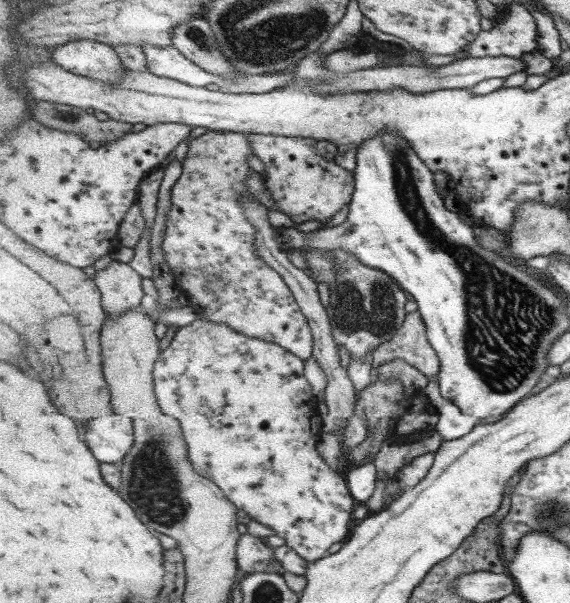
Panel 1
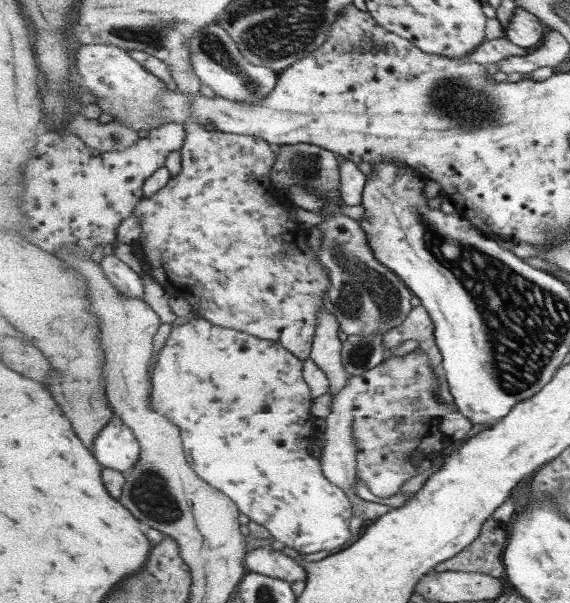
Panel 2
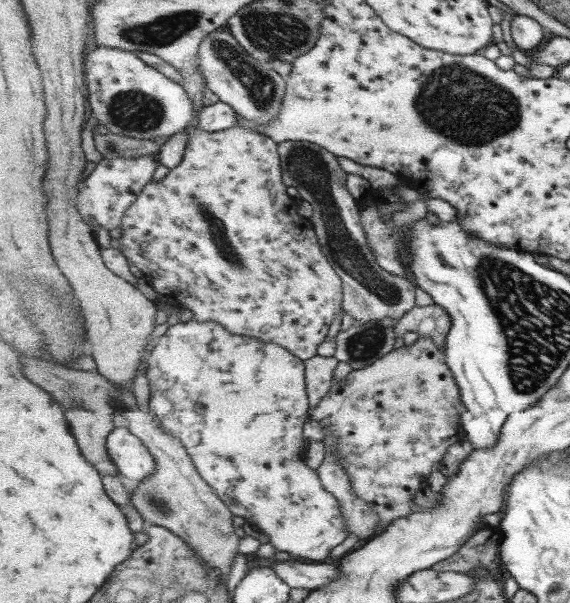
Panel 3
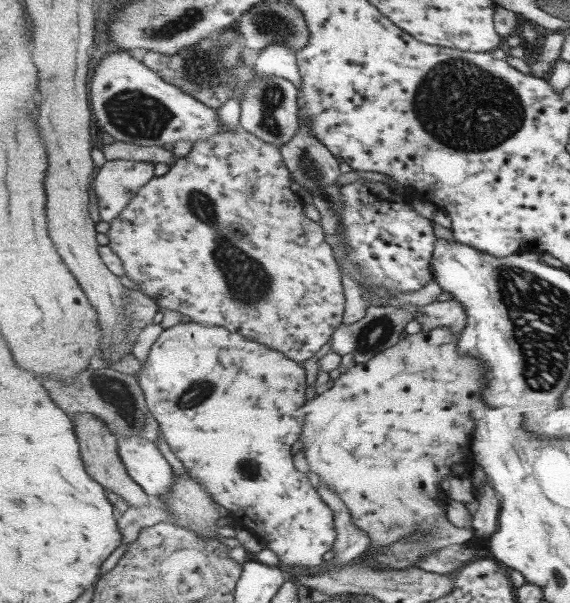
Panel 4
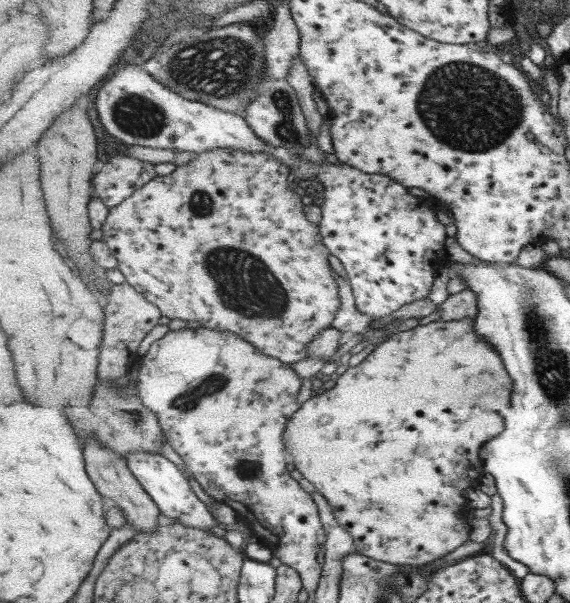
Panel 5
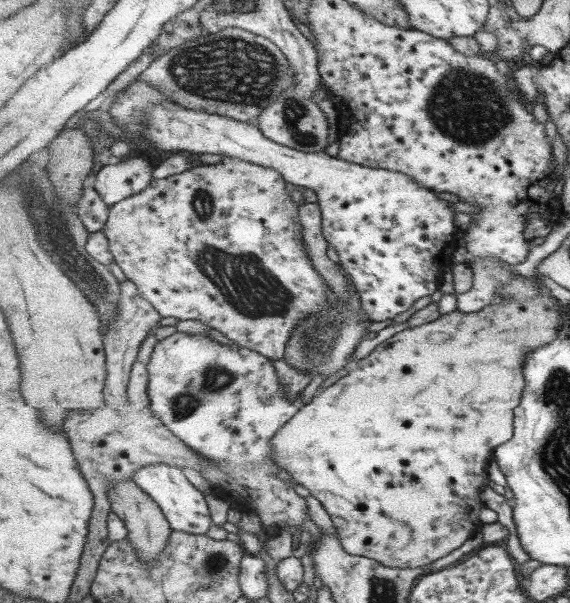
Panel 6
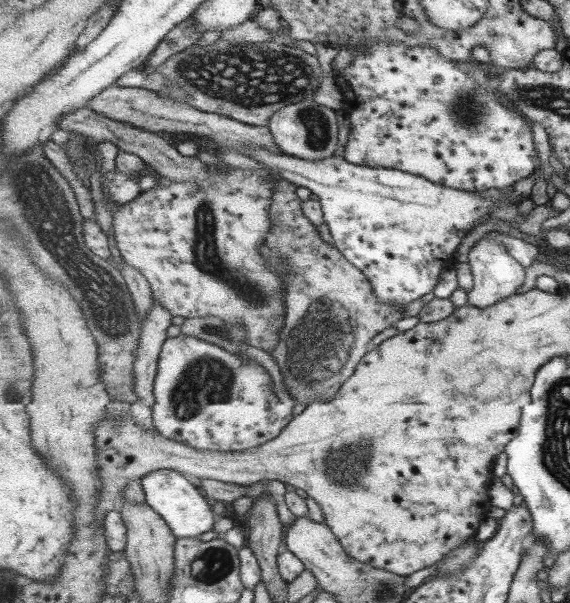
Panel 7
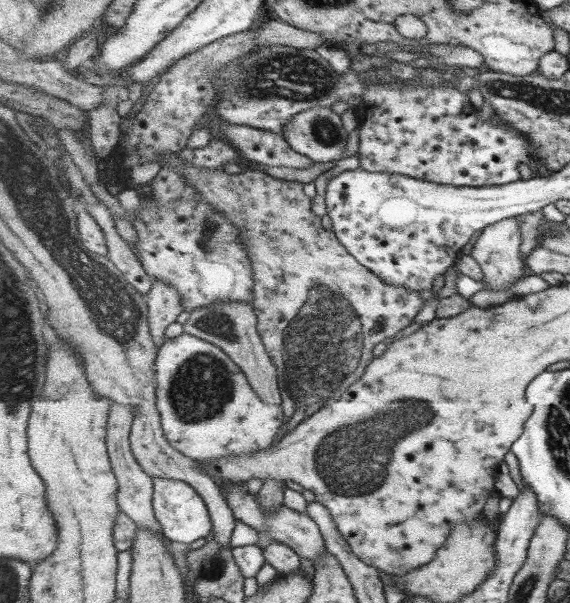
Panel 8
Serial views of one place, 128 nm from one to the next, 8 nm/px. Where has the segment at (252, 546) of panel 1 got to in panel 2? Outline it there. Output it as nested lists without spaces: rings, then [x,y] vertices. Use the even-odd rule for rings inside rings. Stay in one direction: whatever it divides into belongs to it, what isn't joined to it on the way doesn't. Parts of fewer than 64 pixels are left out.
[[[270,545],[248,552],[245,566],[251,572],[280,578],[290,583],[308,580],[308,570],[304,566],[282,551],[271,549]]]

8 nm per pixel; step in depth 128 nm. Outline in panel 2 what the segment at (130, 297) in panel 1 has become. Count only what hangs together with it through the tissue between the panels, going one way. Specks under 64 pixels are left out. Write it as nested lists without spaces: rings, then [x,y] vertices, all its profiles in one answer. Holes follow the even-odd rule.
[[[113,254],[105,255],[100,265],[113,284],[128,297],[144,298],[144,274],[129,268],[123,260]]]

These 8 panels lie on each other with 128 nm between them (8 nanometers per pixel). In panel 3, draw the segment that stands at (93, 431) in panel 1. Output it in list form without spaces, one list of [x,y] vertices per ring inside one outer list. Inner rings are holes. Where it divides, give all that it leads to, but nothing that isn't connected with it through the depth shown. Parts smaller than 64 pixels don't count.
[[[118,424],[109,435],[108,451],[113,464],[129,484],[144,482],[158,470],[149,447],[124,424]]]

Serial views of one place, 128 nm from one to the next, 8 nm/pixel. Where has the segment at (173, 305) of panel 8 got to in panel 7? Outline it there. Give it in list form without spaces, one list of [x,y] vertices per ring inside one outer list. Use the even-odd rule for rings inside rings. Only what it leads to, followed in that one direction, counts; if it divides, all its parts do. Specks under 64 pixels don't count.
[[[154,298],[153,306],[144,320],[140,346],[136,351],[138,360],[135,362],[133,372],[135,372],[136,378],[135,394],[137,394],[140,403],[131,404],[131,409],[133,418],[136,418],[140,426],[144,426],[144,428],[148,428],[148,430],[157,429],[153,418],[153,405],[155,405],[156,402],[154,386],[156,385],[156,376],[159,370],[160,355],[164,350],[165,342],[168,340],[167,328],[173,324],[173,322],[171,322],[173,316],[174,314],[171,314],[167,308]]]

